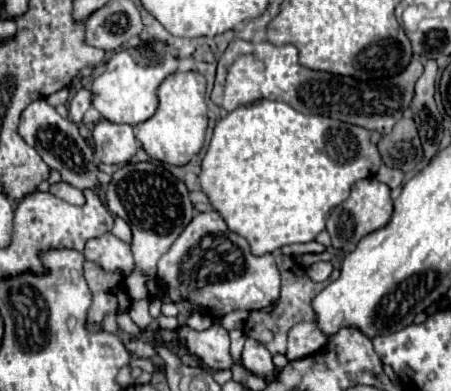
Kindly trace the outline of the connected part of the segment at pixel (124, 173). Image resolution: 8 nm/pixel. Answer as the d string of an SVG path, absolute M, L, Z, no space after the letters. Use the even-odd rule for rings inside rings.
M129 162L121 166L117 172L113 172L111 182L105 188L107 208L129 222L133 230L133 256L135 256L135 268L125 278L127 292L131 300L149 298L147 282L155 280L157 276L157 262L159 258L171 248L171 244L177 240L179 232L191 222L193 218L193 204L189 200L187 186L177 180L165 166L155 162Z

